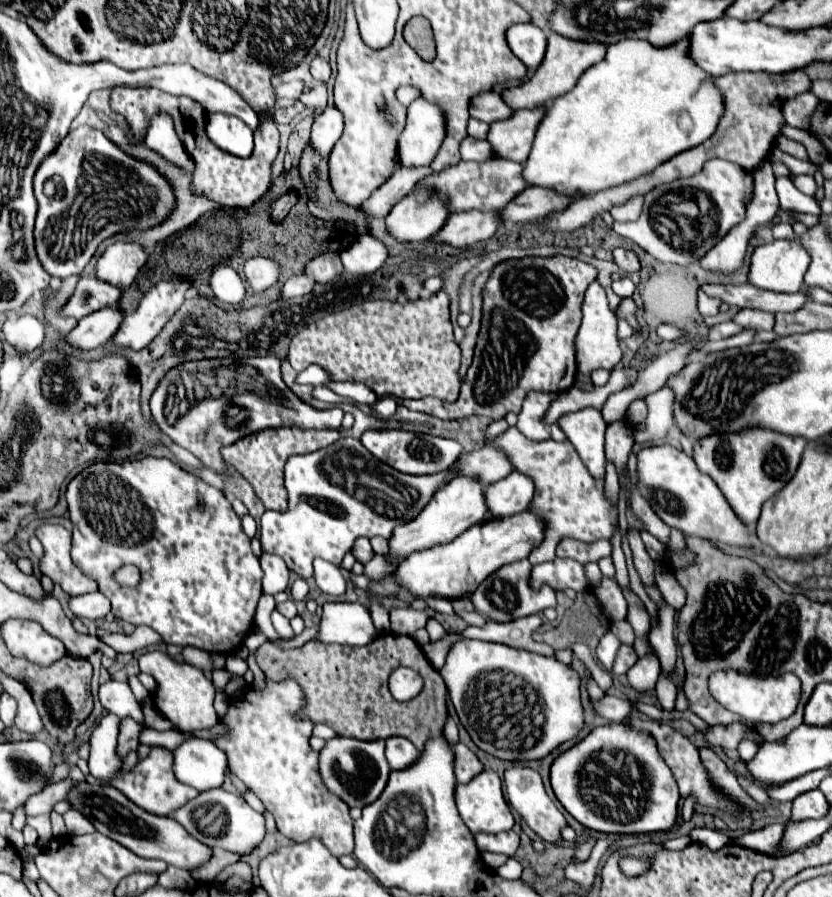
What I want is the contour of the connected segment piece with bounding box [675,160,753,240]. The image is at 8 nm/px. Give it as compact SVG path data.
M709 160L705 162L703 170L691 178L679 178L675 180L675 186L691 186L695 190L703 190L709 194L709 198L713 200L715 208L719 210L719 216L717 216L717 240L723 238L733 226L737 226L739 222L743 222L745 218L745 204L743 204L743 198L745 194L749 194L753 190L753 178L749 172L741 170L739 166L733 166L731 162L725 162L725 160Z

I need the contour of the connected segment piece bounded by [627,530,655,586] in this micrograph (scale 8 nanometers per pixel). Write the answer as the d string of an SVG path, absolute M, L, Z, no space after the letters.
M631 530L627 532L627 538L629 538L629 546L631 546L631 552L633 552L633 566L643 582L643 586L651 586L655 584L653 580L653 570L655 570L655 564L651 560L651 556L647 554L645 546L643 546L643 540L639 536L637 530Z

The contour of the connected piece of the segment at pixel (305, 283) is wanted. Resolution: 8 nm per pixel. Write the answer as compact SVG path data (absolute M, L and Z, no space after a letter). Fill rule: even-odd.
M299 272L299 274L291 276L291 278L285 282L281 294L283 294L283 298L289 298L289 296L303 296L303 294L311 292L313 286L315 286L315 280L309 278L305 272Z

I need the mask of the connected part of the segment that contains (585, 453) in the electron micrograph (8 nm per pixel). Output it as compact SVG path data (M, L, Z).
M588 408L583 412L565 414L559 418L561 430L567 434L567 440L573 442L583 464L595 478L605 474L605 420L600 410Z

